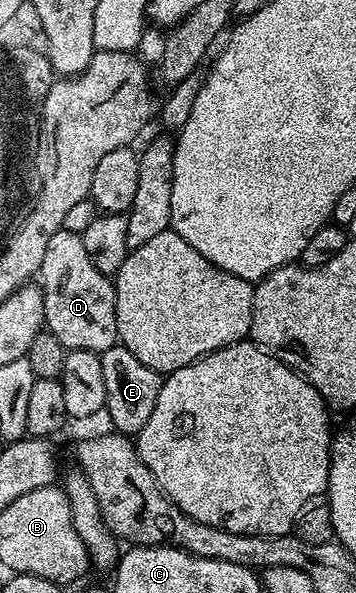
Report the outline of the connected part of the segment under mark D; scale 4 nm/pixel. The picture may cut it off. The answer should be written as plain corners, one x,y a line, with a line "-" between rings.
62,228
52,234
44,250
40,287
44,294
45,331
54,335
66,350
92,350
101,354
119,343
113,279
92,266
79,233

